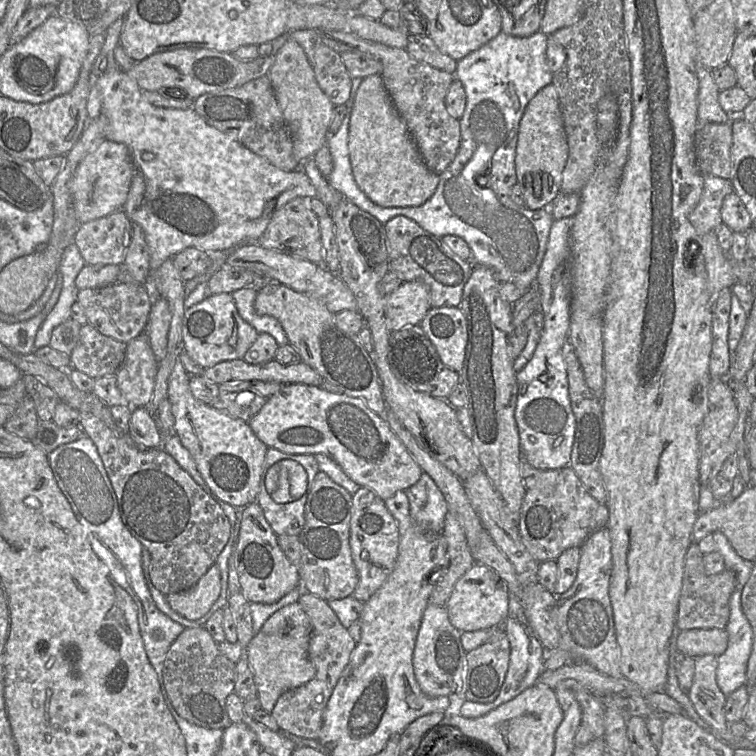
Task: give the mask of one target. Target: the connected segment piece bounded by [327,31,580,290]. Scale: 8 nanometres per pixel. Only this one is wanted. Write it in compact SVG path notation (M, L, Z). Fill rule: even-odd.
M501 31L496 37L479 49L457 61L455 78L463 84L466 93L466 108L459 119L461 142L455 159L440 175L440 181L434 194L417 207L381 207L373 203L355 182L348 147L349 124L354 99L362 78L353 78L350 97L345 103L346 114L336 133L329 134L327 146L332 160L333 170L327 177L330 185L341 193L344 199L377 218L383 225L390 219L403 215L415 221L422 229L442 238L445 235L461 237L469 245L473 264L491 269L500 282L510 282L521 290L527 290L536 282L543 260L551 226L555 220L573 217L580 203L579 193L559 193L549 207L530 210L516 205L511 199L513 186L517 183L515 169L516 146L520 121L529 101L545 86L553 83L553 73L547 63L547 35L539 31L528 37L515 37Z

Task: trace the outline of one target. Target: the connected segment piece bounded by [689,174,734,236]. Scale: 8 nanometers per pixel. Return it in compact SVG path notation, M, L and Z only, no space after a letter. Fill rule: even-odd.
M703 174L703 190L689 220L699 236L713 232L723 223L721 206L724 198L733 192L730 180Z

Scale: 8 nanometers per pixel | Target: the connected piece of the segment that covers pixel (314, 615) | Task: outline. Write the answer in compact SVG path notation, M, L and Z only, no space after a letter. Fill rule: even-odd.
M303 592L297 601L312 623L309 642L309 658L316 674L312 680L284 692L271 711L281 731L308 739L318 739L323 725L324 711L344 668L350 660L356 643L340 622L327 601L308 592Z

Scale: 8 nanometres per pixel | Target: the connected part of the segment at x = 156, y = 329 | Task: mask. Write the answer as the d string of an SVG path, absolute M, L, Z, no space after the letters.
M163 298L156 299L150 310L144 333L147 335L156 361L159 363L166 356L171 313L168 303Z

